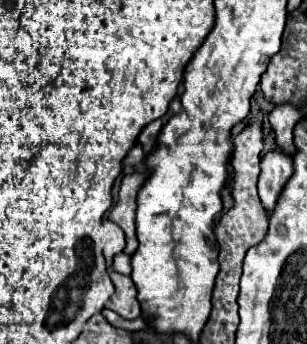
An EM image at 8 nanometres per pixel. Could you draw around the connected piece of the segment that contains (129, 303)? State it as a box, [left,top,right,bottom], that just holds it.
[107,272,141,320]

